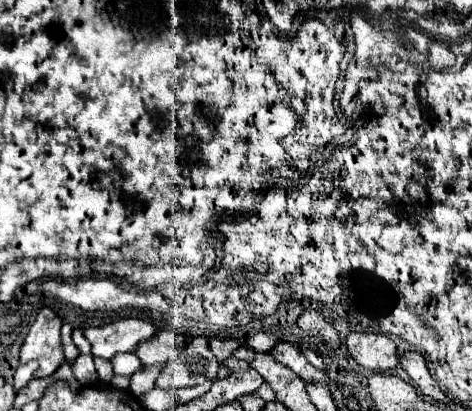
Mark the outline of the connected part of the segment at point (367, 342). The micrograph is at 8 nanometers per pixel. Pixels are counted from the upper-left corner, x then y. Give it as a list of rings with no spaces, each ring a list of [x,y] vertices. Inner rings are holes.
[[[352,333],[346,339],[346,347],[350,357],[360,363],[366,369],[372,369],[376,373],[390,371],[398,365],[398,353],[396,345],[386,335],[362,335]]]

